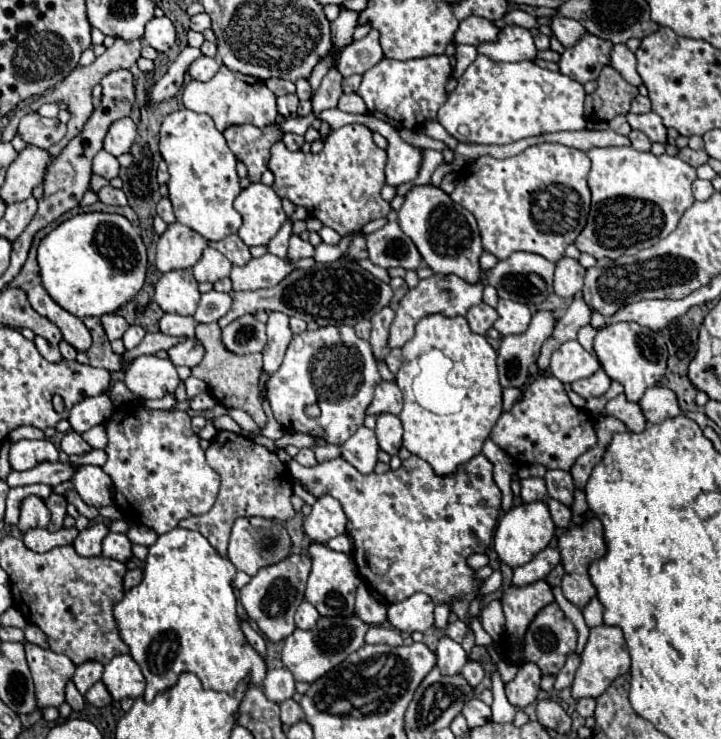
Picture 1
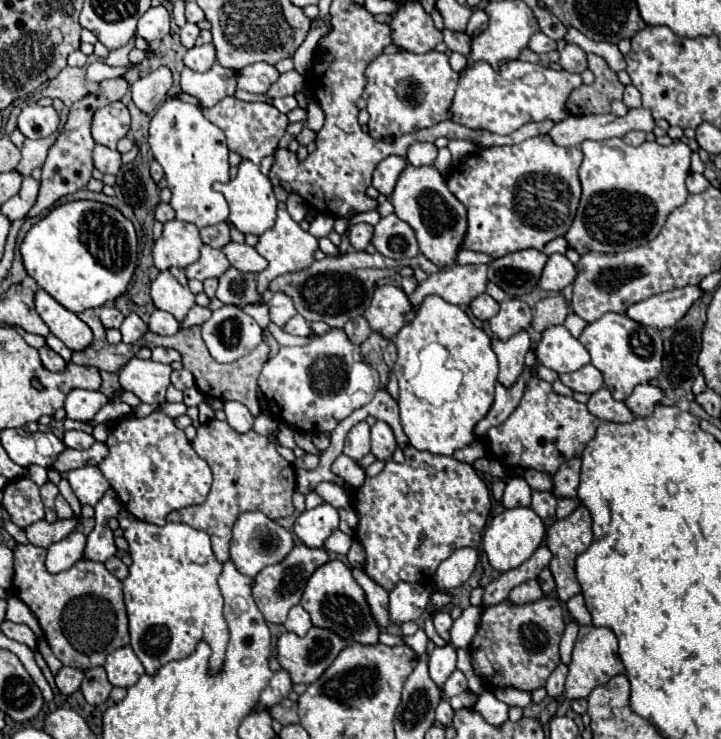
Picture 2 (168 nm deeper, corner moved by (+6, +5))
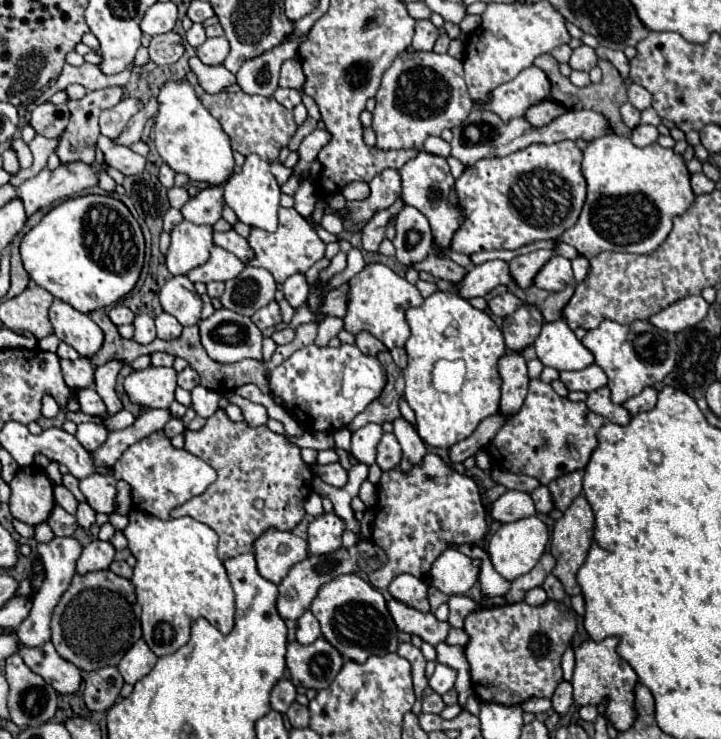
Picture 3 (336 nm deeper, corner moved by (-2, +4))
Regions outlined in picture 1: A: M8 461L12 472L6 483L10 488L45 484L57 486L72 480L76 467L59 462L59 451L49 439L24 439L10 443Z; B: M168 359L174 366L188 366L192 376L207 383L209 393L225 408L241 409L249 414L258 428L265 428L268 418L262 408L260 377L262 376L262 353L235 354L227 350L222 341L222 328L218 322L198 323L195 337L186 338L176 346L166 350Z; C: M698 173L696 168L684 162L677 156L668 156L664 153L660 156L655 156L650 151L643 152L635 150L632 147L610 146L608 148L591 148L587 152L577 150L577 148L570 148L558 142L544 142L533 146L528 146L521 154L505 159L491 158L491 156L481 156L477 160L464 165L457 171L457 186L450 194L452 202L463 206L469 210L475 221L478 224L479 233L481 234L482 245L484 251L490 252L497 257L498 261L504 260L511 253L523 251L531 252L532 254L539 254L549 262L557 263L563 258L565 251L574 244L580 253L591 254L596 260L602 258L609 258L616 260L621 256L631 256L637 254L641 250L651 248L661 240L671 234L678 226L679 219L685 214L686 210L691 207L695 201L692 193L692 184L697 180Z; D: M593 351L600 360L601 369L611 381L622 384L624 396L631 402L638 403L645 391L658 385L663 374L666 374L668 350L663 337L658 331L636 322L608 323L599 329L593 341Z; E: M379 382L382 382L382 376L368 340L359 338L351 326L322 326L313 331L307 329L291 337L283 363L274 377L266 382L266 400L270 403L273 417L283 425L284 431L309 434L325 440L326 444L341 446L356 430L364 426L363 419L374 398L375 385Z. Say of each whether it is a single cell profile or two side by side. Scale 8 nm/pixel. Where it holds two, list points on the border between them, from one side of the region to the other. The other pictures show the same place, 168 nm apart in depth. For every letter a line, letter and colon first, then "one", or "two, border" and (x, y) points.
A: two, border (58, 461), (42, 461), (29, 469), (12, 470)
B: two, border (196, 336), (205, 351), (202, 359), (192, 369)
C: two, border (586, 152), (591, 163), (587, 175), (591, 201), (586, 223), (574, 243)
D: one
E: one

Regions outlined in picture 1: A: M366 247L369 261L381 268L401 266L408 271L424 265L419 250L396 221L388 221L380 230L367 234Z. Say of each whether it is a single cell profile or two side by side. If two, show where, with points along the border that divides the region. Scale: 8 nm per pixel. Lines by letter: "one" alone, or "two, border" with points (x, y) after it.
A: one

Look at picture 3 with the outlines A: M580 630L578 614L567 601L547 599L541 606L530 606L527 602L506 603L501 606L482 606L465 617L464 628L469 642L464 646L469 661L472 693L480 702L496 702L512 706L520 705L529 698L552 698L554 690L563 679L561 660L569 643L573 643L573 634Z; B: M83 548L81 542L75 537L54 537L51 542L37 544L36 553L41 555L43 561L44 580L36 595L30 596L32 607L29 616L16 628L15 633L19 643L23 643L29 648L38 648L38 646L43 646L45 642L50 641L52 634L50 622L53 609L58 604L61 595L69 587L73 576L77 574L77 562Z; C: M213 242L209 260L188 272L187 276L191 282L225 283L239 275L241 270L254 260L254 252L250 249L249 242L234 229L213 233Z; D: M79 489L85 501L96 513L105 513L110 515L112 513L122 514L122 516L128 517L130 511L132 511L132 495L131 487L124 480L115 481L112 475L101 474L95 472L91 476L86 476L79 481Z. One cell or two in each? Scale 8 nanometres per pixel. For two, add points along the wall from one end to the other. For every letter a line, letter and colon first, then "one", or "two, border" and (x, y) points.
A: one
B: one
C: two, border (214, 245), (230, 251), (245, 265)
D: two, border (116, 481), (115, 497), (114, 512)

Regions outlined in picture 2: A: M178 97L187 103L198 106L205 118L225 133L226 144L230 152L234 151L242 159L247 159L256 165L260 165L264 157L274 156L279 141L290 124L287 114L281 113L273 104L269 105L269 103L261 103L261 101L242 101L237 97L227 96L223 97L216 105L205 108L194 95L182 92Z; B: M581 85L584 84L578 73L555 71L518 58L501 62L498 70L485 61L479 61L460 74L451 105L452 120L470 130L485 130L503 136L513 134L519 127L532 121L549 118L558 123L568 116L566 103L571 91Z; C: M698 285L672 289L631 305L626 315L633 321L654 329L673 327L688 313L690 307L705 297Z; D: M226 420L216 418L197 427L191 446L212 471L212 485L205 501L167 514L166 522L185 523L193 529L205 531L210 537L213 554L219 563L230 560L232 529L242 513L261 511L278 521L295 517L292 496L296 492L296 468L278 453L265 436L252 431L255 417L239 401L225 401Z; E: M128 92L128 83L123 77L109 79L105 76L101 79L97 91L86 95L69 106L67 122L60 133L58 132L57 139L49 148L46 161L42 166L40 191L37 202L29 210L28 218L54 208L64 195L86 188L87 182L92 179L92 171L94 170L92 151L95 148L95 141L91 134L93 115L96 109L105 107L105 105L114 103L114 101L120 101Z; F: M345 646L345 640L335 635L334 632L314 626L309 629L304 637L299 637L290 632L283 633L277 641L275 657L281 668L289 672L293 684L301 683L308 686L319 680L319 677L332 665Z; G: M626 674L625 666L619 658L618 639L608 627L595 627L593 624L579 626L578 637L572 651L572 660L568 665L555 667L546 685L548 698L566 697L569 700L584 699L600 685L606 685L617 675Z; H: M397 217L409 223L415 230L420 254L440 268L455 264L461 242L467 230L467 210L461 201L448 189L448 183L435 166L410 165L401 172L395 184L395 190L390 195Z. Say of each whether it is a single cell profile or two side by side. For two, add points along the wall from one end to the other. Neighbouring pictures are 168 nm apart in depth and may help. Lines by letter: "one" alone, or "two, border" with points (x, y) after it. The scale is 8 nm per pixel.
A: one
B: one
C: one
D: two, border (226, 419), (238, 432), (251, 430)
E: one
F: one
G: two, border (568, 666), (564, 681), (564, 696)
H: one

